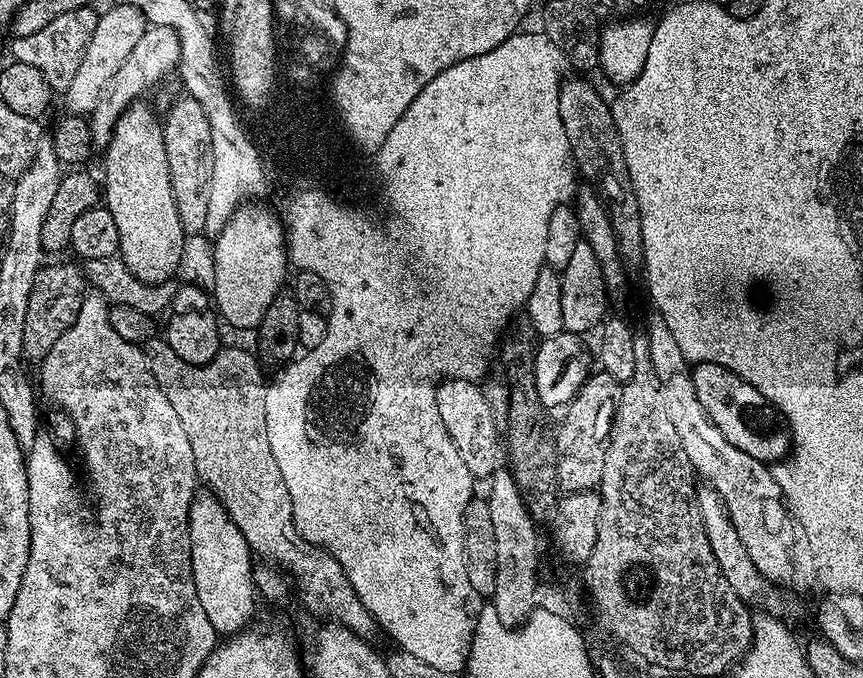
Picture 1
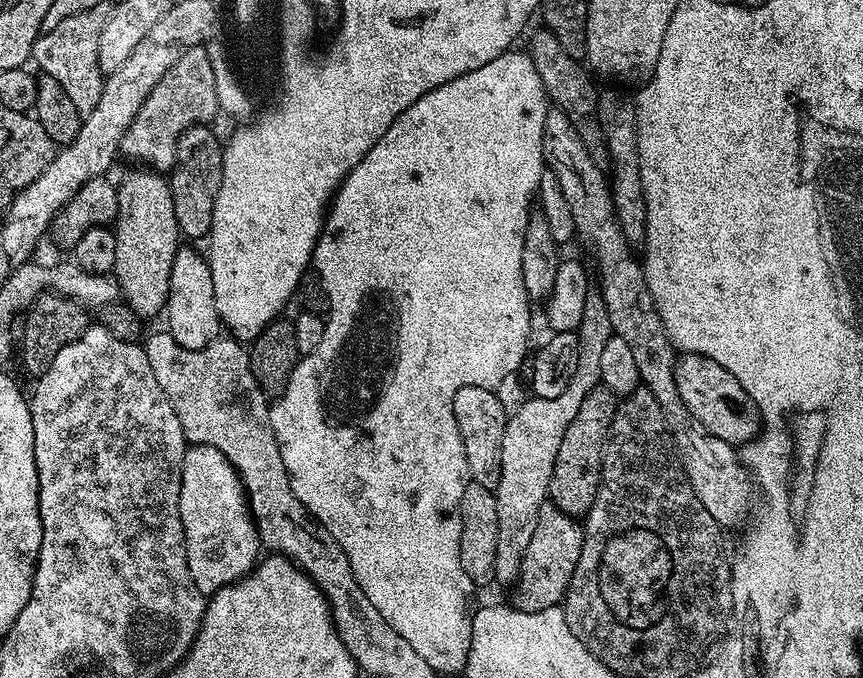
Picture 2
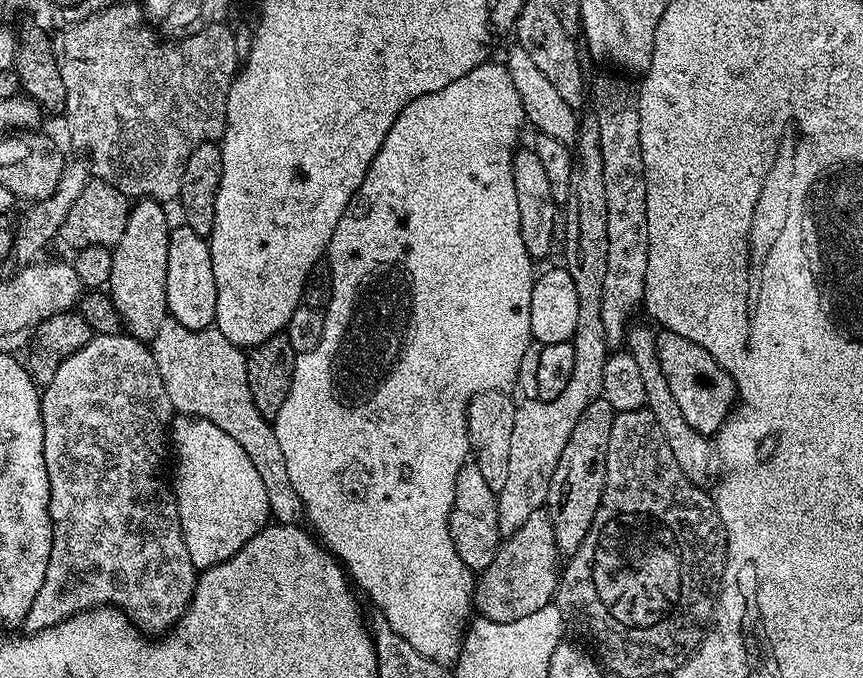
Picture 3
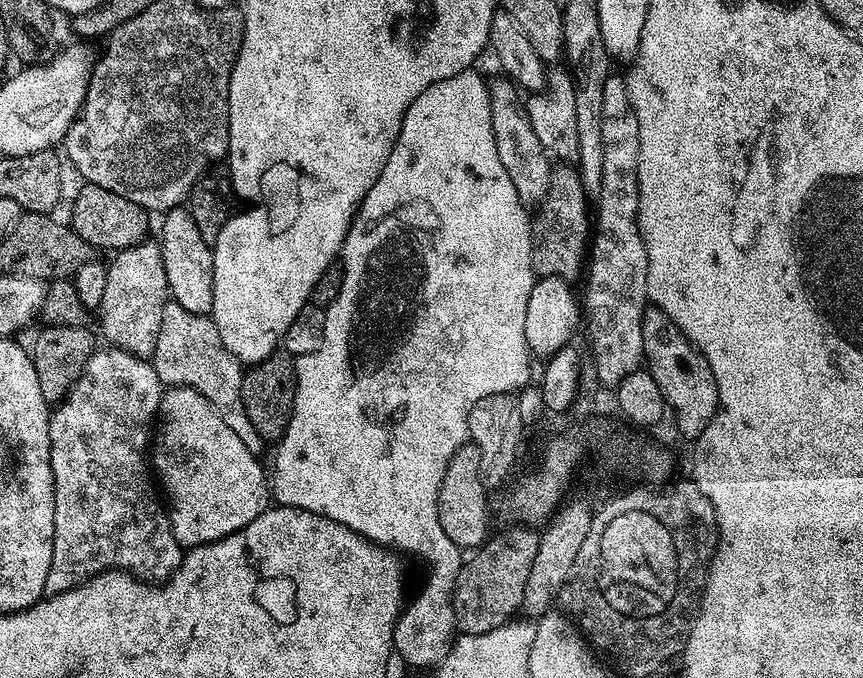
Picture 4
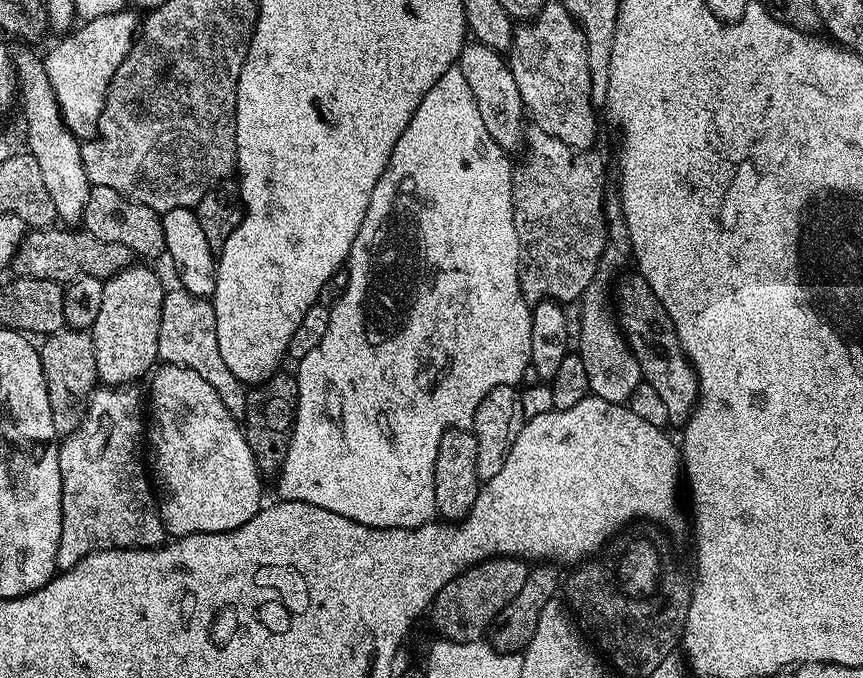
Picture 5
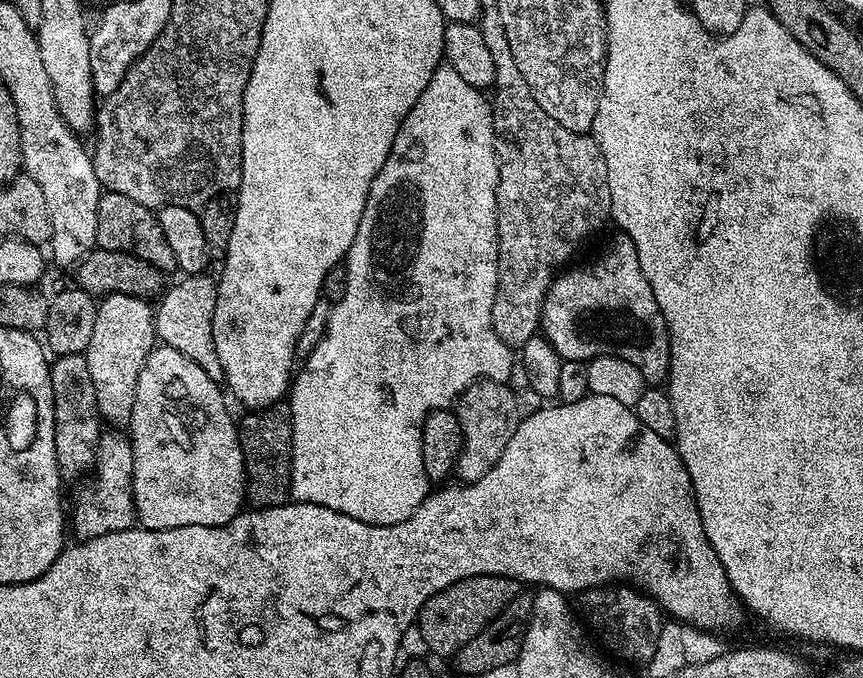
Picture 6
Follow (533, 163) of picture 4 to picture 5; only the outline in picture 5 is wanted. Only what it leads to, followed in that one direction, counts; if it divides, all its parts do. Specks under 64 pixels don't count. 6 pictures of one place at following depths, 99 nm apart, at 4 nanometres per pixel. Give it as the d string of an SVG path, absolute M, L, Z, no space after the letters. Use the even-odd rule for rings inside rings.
M468 42L460 52L458 67L462 70L462 78L466 78L466 83L470 85L474 102L478 102L478 111L482 113L482 123L486 130L490 130L490 138L494 138L494 142L498 142L505 153L512 154L526 140L526 109L518 82L514 82L511 63L490 46Z

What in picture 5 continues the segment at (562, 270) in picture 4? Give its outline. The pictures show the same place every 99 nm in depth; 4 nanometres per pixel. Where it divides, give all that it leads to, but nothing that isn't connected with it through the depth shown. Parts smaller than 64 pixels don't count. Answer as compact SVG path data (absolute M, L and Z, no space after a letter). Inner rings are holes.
M532 126L526 132L526 147L524 152L524 164L517 163L512 173L512 201L514 202L514 222L518 230L520 247L522 249L522 267L520 270L520 289L524 299L529 302L539 302L541 300L555 300L557 302L579 301L583 297L585 290L597 279L596 271L601 271L604 259L604 248L610 242L608 239L608 221L604 219L604 202L606 193L604 187L608 184L608 172L604 169L604 160L596 153L596 150L581 150L566 146L566 142L558 142L546 130Z

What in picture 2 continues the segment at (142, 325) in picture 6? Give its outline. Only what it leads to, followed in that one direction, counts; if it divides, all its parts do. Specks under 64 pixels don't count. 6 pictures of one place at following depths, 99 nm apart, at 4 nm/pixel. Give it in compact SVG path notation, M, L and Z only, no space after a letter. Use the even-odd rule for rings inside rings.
M136 166L133 172L125 174L116 184L116 197L118 198L118 210L116 211L116 219L114 221L114 231L116 233L116 249L114 250L114 275L116 283L120 286L120 295L123 303L130 306L130 310L134 310L134 314L138 314L142 318L148 316L156 316L165 311L168 302L168 291L170 290L170 270L174 266L174 254L182 246L182 237L180 235L180 227L178 226L178 218L174 218L174 202L172 201L172 189L169 181L165 179L161 173L155 170L149 170L144 166Z

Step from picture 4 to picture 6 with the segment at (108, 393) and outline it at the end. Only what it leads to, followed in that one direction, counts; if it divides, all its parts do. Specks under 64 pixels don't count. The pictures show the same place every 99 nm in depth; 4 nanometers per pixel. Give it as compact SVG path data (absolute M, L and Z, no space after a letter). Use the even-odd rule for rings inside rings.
M104 430L96 446L96 466L89 484L76 492L76 513L71 513L70 528L77 532L80 540L89 540L102 534L126 530L137 523L136 507L132 501L132 475L134 454L132 441L120 430Z

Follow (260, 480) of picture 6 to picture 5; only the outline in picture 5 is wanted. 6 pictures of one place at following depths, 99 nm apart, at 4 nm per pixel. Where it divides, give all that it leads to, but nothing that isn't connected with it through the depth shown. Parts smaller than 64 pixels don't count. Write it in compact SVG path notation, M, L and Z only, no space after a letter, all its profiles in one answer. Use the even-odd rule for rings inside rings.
M284 370L277 371L248 392L242 427L250 446L250 454L254 454L256 467L265 477L275 477L284 465L292 437L292 425L296 422L297 394L298 382L295 375L288 373L287 376Z

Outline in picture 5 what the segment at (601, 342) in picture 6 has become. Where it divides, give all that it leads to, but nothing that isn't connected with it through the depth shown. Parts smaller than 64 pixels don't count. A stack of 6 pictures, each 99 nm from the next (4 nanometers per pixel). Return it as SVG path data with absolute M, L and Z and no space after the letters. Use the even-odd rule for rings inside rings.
M639 274L628 276L614 292L614 307L618 317L618 327L624 334L630 350L640 363L640 375L643 383L654 386L654 390L666 402L671 423L683 426L688 423L692 409L698 403L700 381L688 357L684 355L684 347L676 333L676 324L670 322L670 314L662 306L660 299L654 294L651 284L647 284Z

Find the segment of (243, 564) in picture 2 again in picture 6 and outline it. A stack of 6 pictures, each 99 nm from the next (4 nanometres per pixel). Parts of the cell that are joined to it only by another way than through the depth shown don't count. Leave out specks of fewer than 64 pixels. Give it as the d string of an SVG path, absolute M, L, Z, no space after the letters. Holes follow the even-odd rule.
M157 346L146 358L142 366L142 374L138 374L138 386L136 387L136 405L132 411L130 421L130 439L132 441L132 453L134 454L134 474L132 475L132 501L136 507L136 518L141 528L150 530L166 530L178 526L222 526L230 522L242 511L246 504L246 481L244 478L244 459L240 449L240 433L237 421L232 420L228 413L228 404L224 401L225 393L220 393L221 385L198 366L198 362L190 362L186 354L178 354L178 350Z

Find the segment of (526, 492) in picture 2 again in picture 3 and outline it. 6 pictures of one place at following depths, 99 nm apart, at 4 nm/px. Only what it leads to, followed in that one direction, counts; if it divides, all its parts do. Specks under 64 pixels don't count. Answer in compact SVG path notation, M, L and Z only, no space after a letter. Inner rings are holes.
M591 114L579 117L576 126L574 164L578 169L578 175L574 180L574 204L576 200L576 209L572 212L572 225L564 232L564 260L562 260L562 267L570 274L570 278L574 281L575 290L578 293L578 322L574 325L574 334L571 338L574 346L574 374L570 374L570 382L566 385L566 390L562 390L562 394L558 394L558 398L553 400L529 398L525 404L521 403L516 409L514 431L510 434L510 463L506 465L506 486L502 486L502 490L498 493L498 522L500 523L500 531L504 534L518 530L518 526L522 526L522 522L526 522L526 518L530 518L530 514L534 514L534 510L544 508L547 505L550 478L554 478L554 466L558 466L558 458L562 458L562 450L566 447L566 442L570 442L570 434L574 434L574 426L578 426L578 418L582 418L582 413L586 411L586 406L590 406L590 402L601 399L602 370L606 370L606 362L610 355L610 345L608 339L604 336L604 327L602 326L602 285L604 285L606 279L606 250L608 249L608 243L606 242L606 182L602 182L602 146L598 142L598 122L596 117Z

